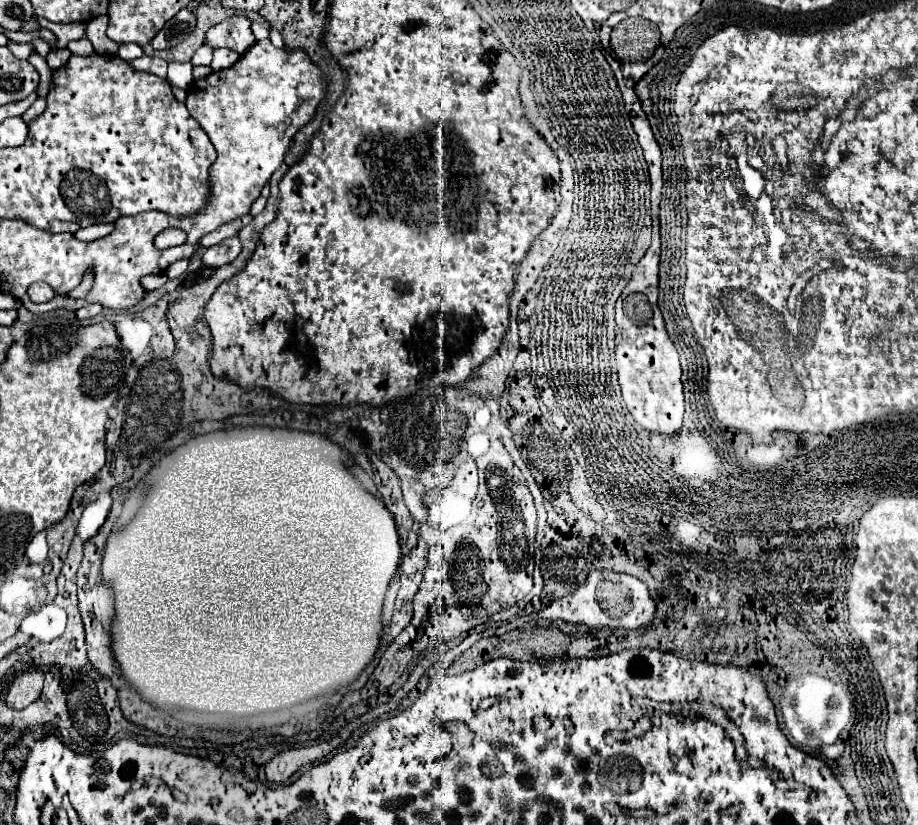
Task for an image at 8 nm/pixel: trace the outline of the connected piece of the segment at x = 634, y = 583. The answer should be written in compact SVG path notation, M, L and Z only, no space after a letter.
M592 571L584 585L580 585L570 595L552 601L538 617L546 620L558 619L564 623L586 625L586 627L604 627L604 629L640 629L654 621L656 601L650 597L648 587L632 575L614 573L614 571Z

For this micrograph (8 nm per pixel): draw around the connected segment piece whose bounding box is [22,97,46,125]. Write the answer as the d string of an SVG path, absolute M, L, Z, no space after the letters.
M38 97L38 99L32 103L32 107L22 115L22 121L24 121L26 125L30 125L36 117L40 117L40 115L44 113L44 109L46 109L46 99Z

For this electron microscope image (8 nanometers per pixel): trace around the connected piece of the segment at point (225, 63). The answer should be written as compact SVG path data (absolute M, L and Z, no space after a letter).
M216 49L214 51L214 59L212 59L212 69L214 71L220 71L220 69L226 69L230 67L234 61L238 61L240 53L232 51L232 49Z

